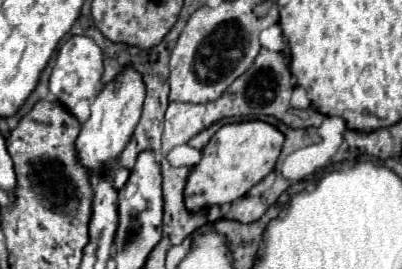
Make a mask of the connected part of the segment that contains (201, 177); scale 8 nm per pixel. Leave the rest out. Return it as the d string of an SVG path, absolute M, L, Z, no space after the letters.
M259 120L221 126L217 134L205 144L201 162L189 172L183 190L185 208L191 214L197 214L201 208L209 208L215 204L221 206L245 196L257 182L261 182L273 170L283 140L285 136L275 126Z

